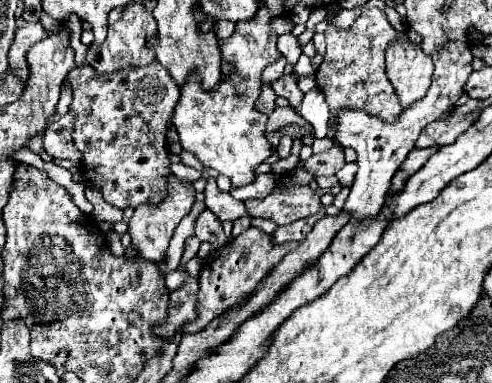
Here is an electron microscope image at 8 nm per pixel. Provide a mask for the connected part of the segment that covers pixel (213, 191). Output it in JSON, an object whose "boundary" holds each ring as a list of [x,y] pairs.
{"boundary":[[[215,178],[207,180],[205,188],[205,206],[211,208],[221,222],[235,222],[241,216],[247,216],[247,206],[241,200],[235,200],[231,194],[225,194],[217,188]]]}

